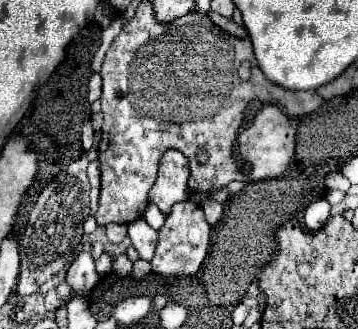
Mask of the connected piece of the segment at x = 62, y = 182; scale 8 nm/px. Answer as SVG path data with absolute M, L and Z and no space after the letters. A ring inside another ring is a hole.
M92 148L78 160L70 162L38 196L28 222L26 222L26 232L22 232L20 240L20 276L18 276L18 286L16 294L26 296L34 294L48 278L58 274L64 264L74 256L76 248L82 244L82 224L88 218L90 212L90 182L86 176L86 168L92 160L98 158L98 150ZM62 236L62 238L60 238Z

